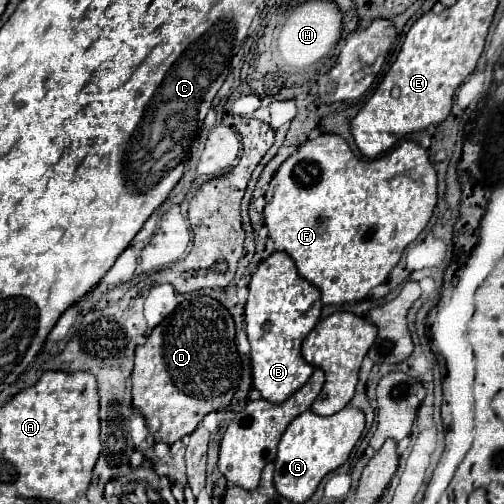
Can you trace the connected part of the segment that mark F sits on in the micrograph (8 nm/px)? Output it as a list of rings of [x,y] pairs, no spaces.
[[[320,134],[318,138],[308,140],[306,144],[302,144],[300,150],[296,154],[292,154],[278,168],[278,172],[272,178],[272,186],[274,186],[272,188],[272,196],[270,196],[270,200],[266,202],[266,208],[264,208],[264,224],[268,226],[268,236],[274,240],[276,250],[284,250],[286,254],[294,256],[294,262],[296,262],[298,272],[310,284],[318,286],[318,290],[322,292],[322,302],[324,304],[358,302],[358,300],[364,300],[372,292],[372,288],[380,286],[388,278],[388,274],[392,272],[392,268],[398,264],[398,260],[400,260],[402,252],[406,250],[406,246],[412,244],[418,238],[418,234],[426,228],[426,224],[430,222],[432,212],[436,208],[436,202],[438,202],[438,176],[436,176],[436,170],[434,170],[434,166],[430,162],[428,150],[422,148],[414,140],[404,140],[396,148],[392,148],[390,152],[386,152],[386,154],[382,154],[378,158],[358,158],[350,150],[348,142],[342,136],[338,136],[338,134]]]

